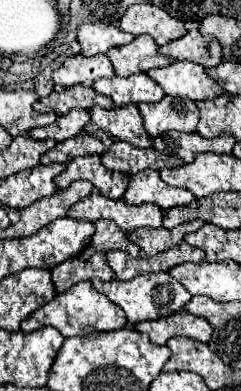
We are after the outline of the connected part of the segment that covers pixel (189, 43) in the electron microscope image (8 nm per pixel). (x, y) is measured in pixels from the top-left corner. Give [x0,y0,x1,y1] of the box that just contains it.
[159,30,223,68]

